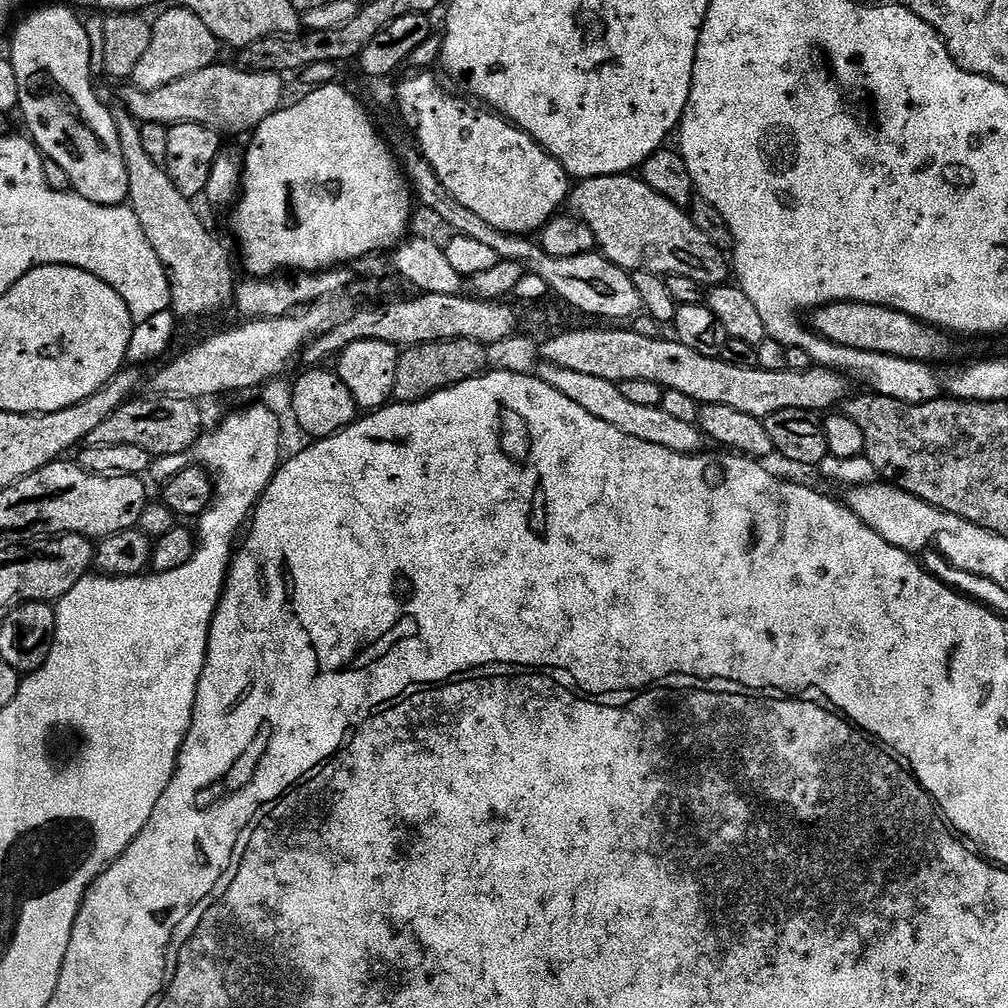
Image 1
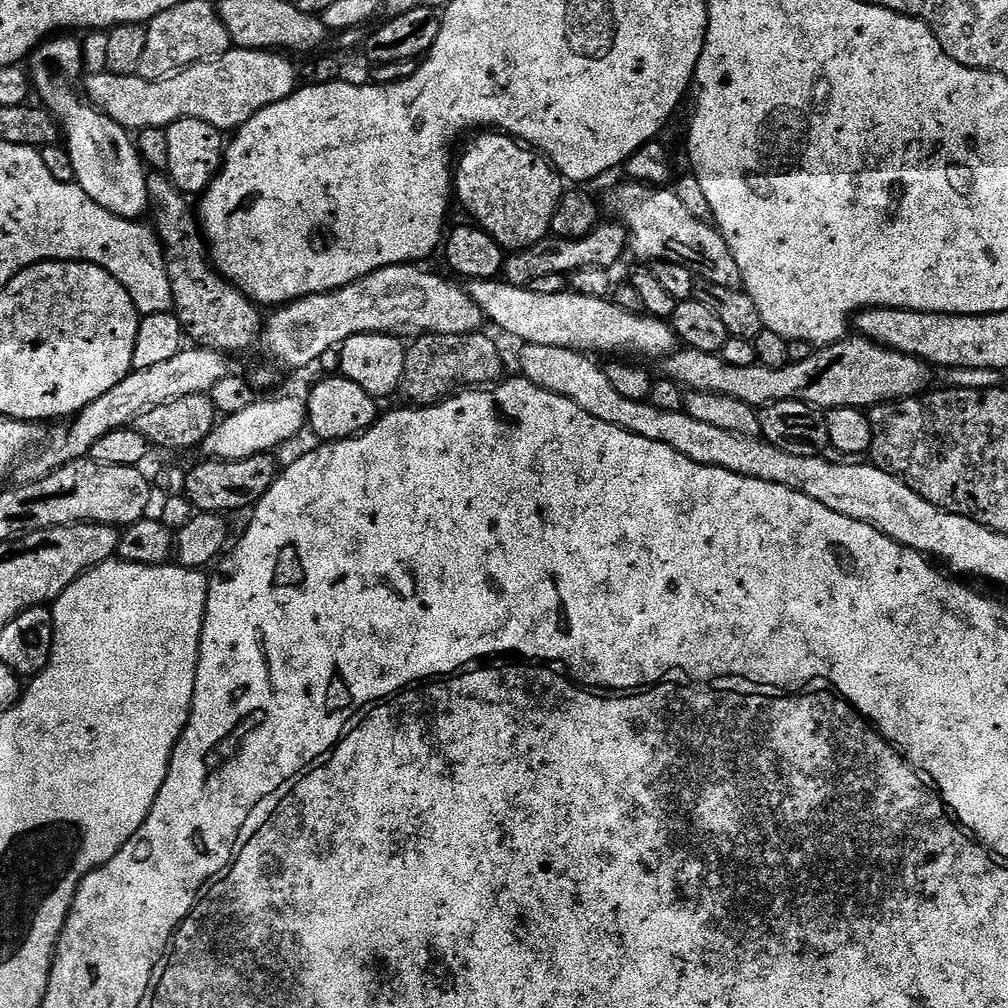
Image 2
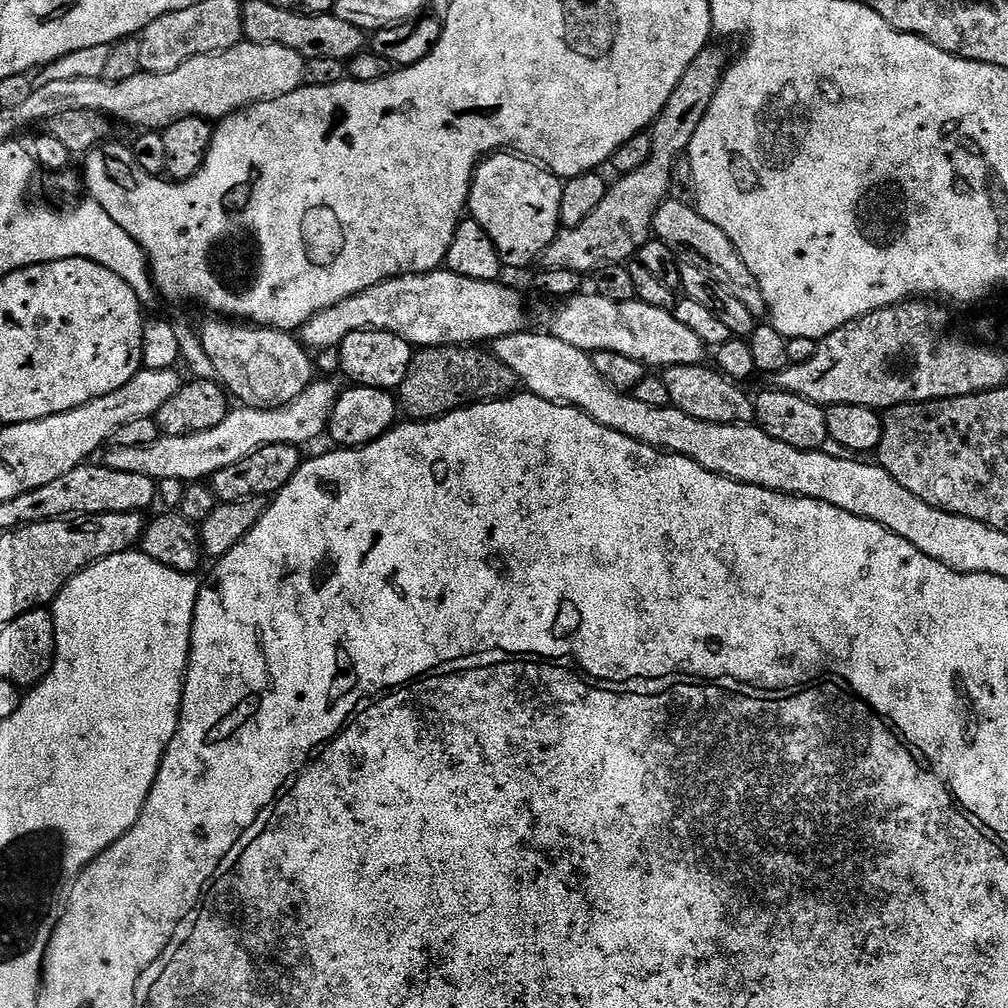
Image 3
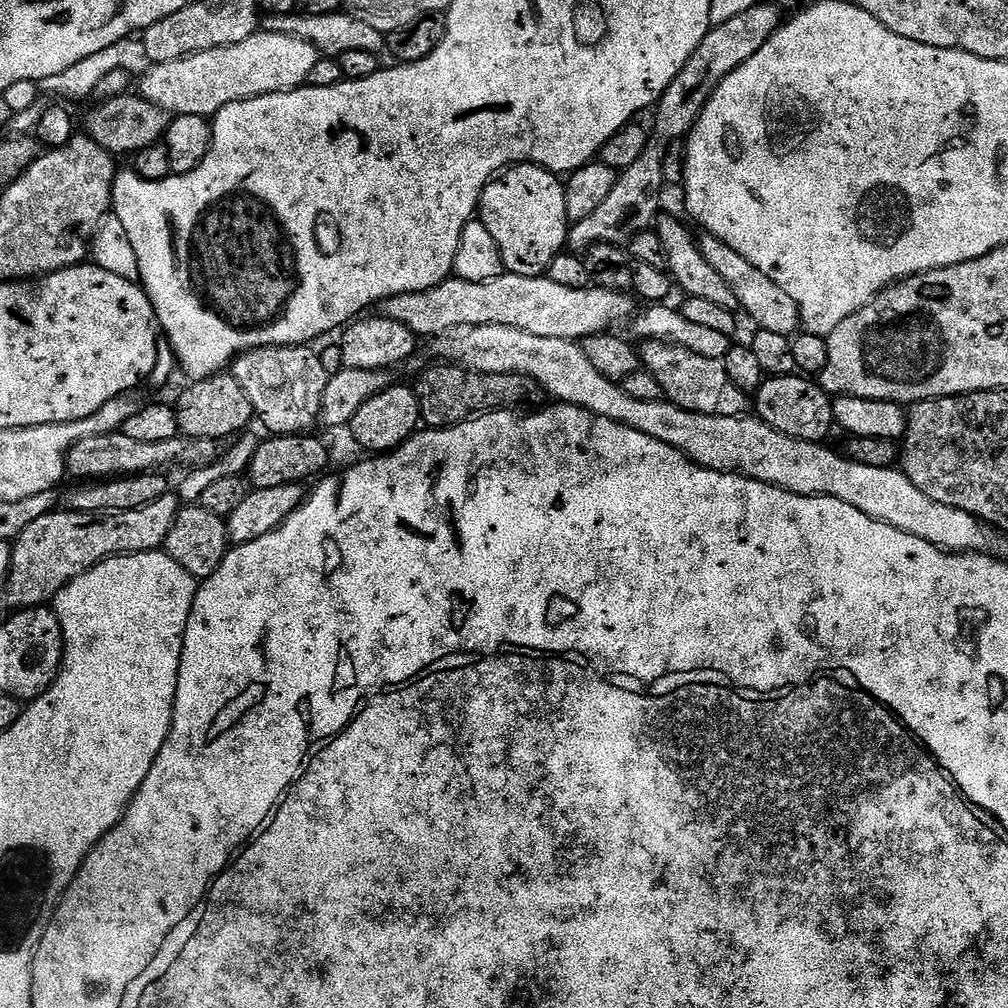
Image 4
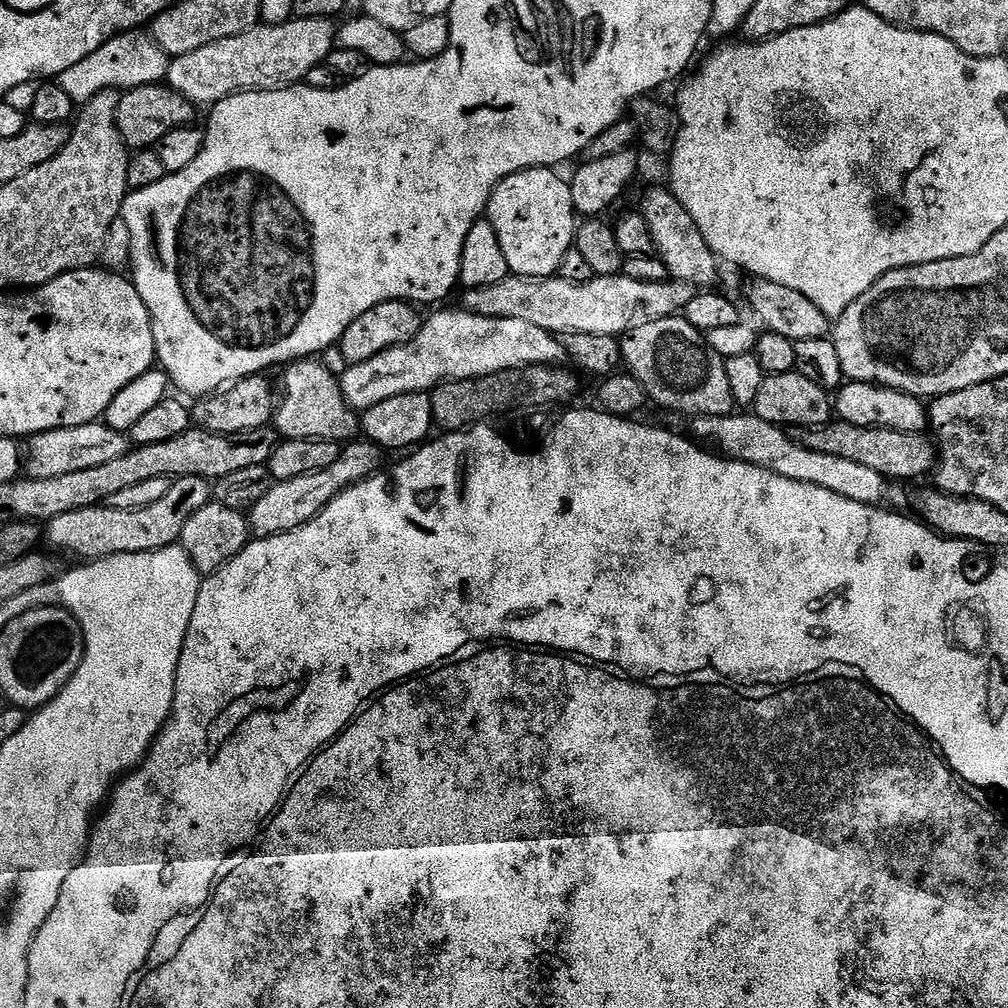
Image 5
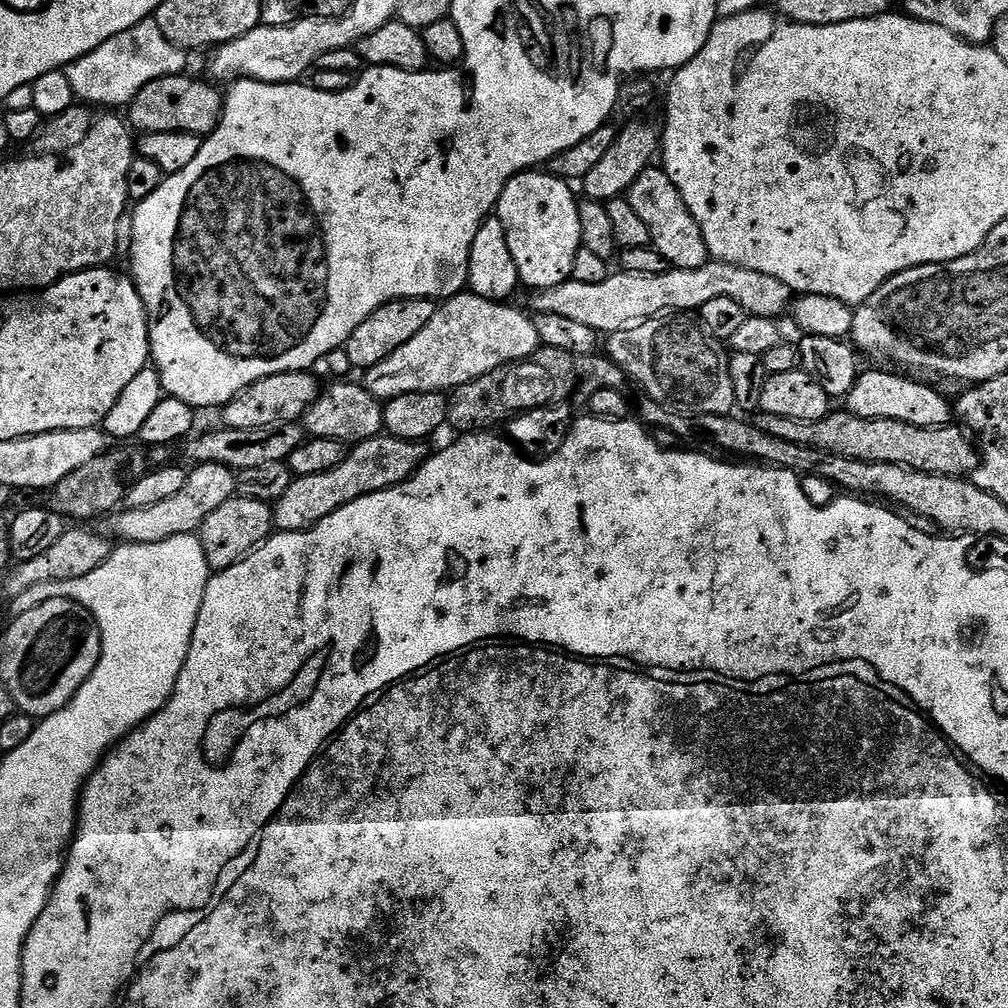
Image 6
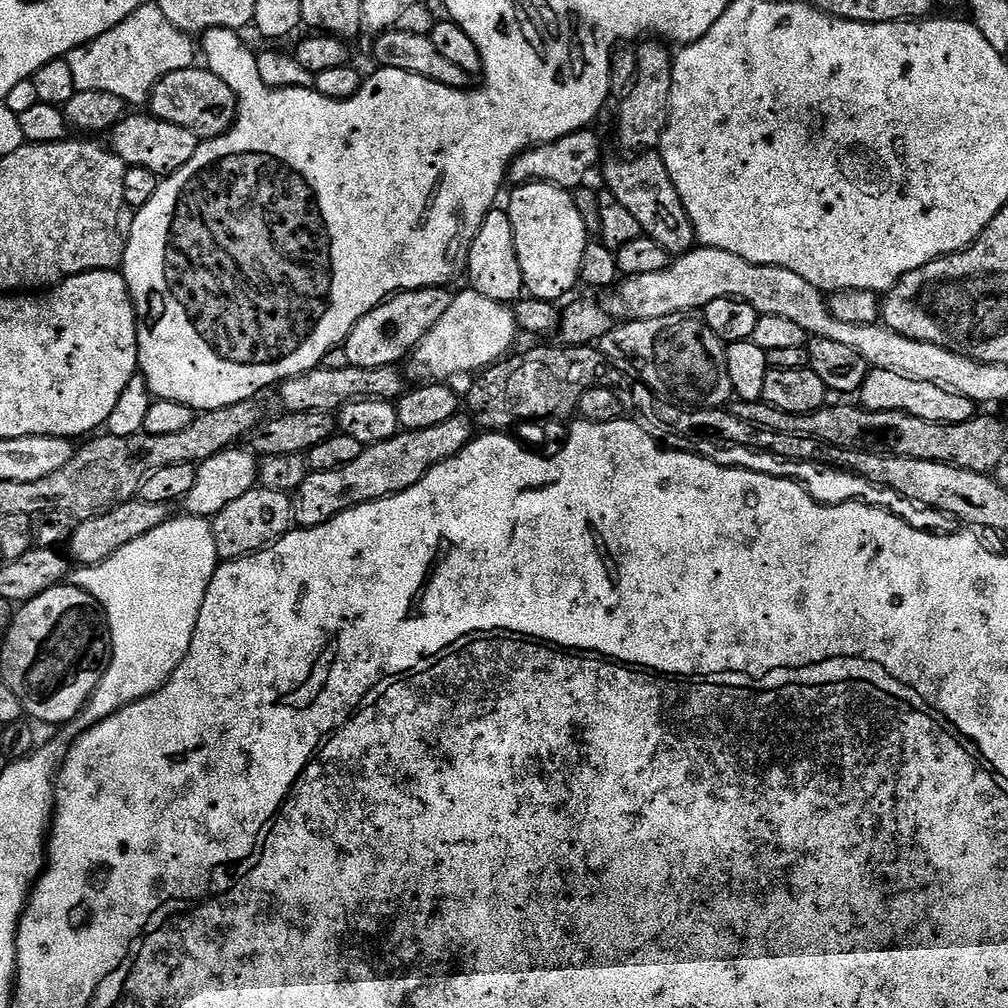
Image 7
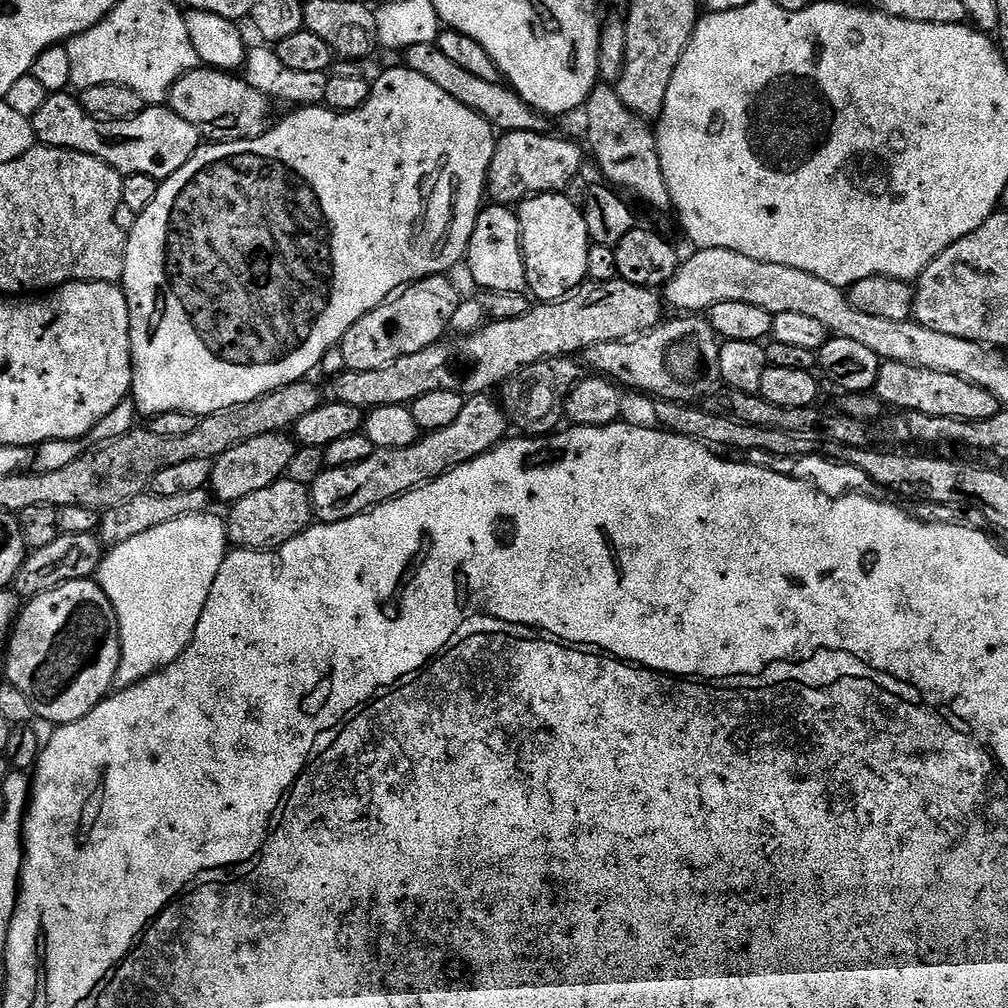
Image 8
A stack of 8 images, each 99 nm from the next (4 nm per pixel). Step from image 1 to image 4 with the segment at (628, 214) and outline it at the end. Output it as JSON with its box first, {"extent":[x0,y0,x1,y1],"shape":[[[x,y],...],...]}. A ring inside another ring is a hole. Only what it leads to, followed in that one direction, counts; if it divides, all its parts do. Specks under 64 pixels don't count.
{"extent":[698,235,801,338],"shape":[[[701,235],[698,243],[706,262],[710,262],[715,272],[730,285],[730,290],[734,290],[734,298],[738,298],[742,312],[756,323],[757,329],[770,330],[773,334],[782,334],[789,338],[795,337],[801,331],[800,309],[796,307],[790,294],[786,294],[786,290],[778,286],[778,282],[770,282],[770,278],[766,278],[766,274],[762,274],[758,266],[746,262],[742,254],[735,252],[717,236]]]}

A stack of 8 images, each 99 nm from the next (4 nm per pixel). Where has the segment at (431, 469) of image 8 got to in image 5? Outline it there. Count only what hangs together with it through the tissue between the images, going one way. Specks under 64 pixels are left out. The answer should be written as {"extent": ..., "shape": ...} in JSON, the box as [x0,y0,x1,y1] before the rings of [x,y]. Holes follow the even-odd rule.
{"extent":[247,442,381,540],"shape":[[[348,442],[341,447],[340,456],[330,462],[330,466],[326,466],[326,470],[318,470],[314,474],[302,474],[302,478],[290,478],[289,480],[277,480],[273,483],[270,490],[266,490],[266,494],[262,494],[262,498],[258,498],[258,502],[254,502],[254,506],[247,513],[248,526],[253,537],[265,540],[271,536],[278,534],[286,534],[298,530],[306,522],[313,520],[318,513],[322,511],[336,496],[345,492],[346,489],[352,487],[353,484],[360,484],[364,480],[381,471],[380,456],[381,449],[377,448],[371,442]]]}

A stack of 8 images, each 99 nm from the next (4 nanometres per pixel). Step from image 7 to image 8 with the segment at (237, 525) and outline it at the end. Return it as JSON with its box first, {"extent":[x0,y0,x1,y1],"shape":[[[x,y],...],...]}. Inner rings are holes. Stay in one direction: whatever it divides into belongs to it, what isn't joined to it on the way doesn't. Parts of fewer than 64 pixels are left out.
{"extent":[227,478,314,552],"shape":[[[287,478],[275,480],[262,490],[254,490],[254,494],[246,494],[246,498],[236,501],[227,512],[229,545],[249,552],[270,552],[280,548],[290,542],[290,538],[306,531],[314,520],[309,485]]]}

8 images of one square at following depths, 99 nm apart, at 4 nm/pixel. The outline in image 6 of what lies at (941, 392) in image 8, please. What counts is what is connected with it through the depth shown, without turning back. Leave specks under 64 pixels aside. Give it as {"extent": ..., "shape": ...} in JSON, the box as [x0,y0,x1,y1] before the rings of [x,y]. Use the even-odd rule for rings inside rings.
{"extent":[846,371,954,428],"shape":[[[861,371],[848,391],[846,403],[847,411],[858,418],[886,418],[923,428],[946,428],[954,420],[953,405],[950,400],[948,404],[947,398],[938,389],[919,384],[916,380],[907,380],[904,376],[895,376],[892,372]]]}

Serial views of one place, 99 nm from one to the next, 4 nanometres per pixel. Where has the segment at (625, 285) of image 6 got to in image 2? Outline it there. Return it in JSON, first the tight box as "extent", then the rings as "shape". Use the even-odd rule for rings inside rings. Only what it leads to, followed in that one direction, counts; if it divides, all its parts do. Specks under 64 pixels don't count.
{"extent":[263,264,485,368],"shape":[[[410,264],[386,266],[337,292],[323,292],[277,307],[263,325],[265,350],[288,368],[308,368],[331,348],[339,349],[358,334],[386,332],[390,336],[419,338],[429,334],[479,332],[485,327],[482,310],[461,285],[459,288],[420,268],[423,267]]]}

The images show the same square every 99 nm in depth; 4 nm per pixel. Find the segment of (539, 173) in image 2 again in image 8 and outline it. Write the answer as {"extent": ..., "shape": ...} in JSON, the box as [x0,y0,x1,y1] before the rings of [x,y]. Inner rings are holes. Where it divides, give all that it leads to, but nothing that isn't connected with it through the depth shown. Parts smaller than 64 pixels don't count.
{"extent":[518,192,590,302],"shape":[[[543,192],[537,196],[521,200],[518,205],[518,215],[520,217],[520,237],[524,251],[526,278],[528,279],[527,291],[533,297],[536,295],[535,299],[540,302],[562,300],[566,296],[571,296],[581,284],[585,283],[588,275],[586,254],[590,241],[582,208],[570,202],[563,192]]]}

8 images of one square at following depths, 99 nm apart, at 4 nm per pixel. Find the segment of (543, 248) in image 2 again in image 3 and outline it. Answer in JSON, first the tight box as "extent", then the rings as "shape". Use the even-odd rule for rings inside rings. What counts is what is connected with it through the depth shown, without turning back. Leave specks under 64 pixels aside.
{"extent":[539,46,730,274],"shape":[[[715,46],[703,48],[698,58],[690,62],[686,74],[682,74],[678,86],[674,86],[670,102],[666,102],[662,114],[658,114],[651,126],[650,158],[642,162],[638,170],[623,173],[616,181],[613,179],[608,185],[606,198],[602,198],[598,207],[591,214],[586,214],[586,218],[582,218],[578,226],[561,227],[554,242],[550,242],[550,246],[546,246],[546,250],[540,255],[539,263],[544,268],[592,274],[601,266],[623,265],[631,261],[640,248],[653,239],[652,223],[656,211],[669,199],[674,164],[680,156],[687,153],[698,130],[698,122],[702,122],[729,63],[730,56]]]}

